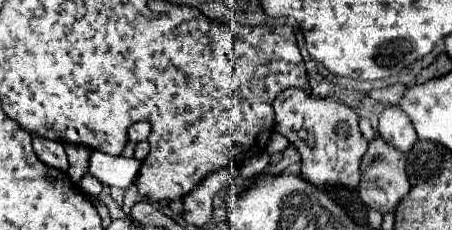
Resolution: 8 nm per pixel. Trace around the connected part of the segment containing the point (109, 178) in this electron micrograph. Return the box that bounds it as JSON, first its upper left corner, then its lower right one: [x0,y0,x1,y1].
[89,150,141,188]

